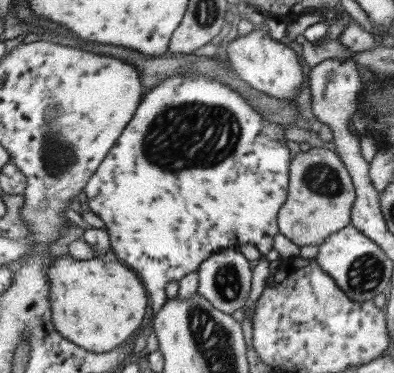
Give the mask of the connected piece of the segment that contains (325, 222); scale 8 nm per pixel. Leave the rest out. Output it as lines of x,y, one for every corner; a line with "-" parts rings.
309,148
289,161
287,197
278,210
278,233
299,248
322,244
328,235
350,224
350,211
355,198
350,176
337,155
324,148

